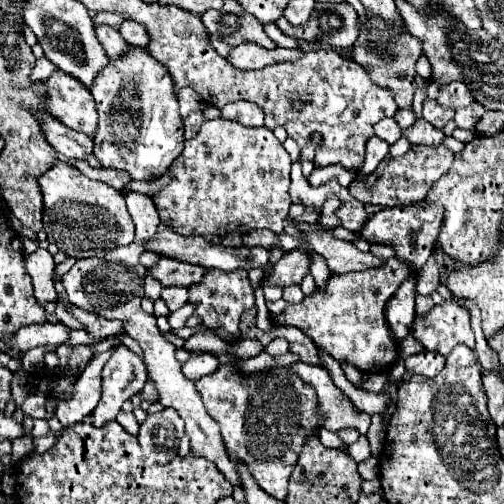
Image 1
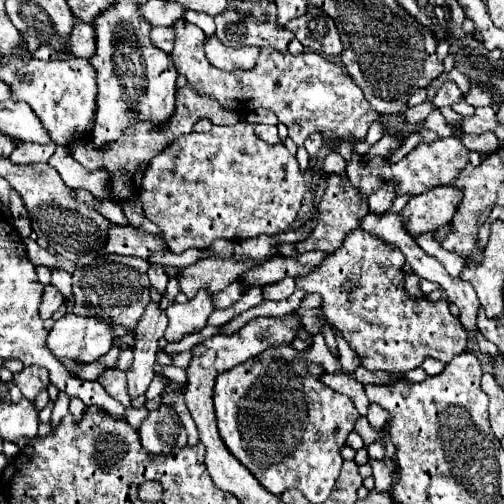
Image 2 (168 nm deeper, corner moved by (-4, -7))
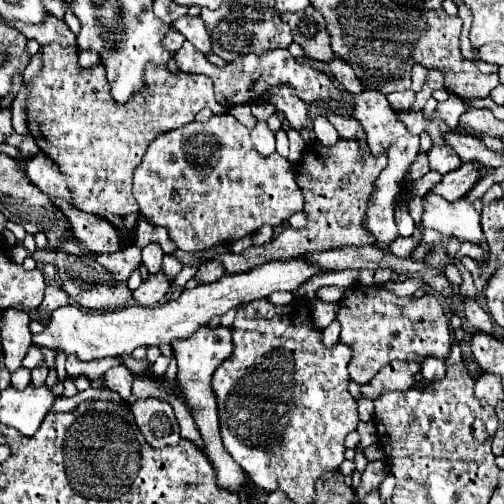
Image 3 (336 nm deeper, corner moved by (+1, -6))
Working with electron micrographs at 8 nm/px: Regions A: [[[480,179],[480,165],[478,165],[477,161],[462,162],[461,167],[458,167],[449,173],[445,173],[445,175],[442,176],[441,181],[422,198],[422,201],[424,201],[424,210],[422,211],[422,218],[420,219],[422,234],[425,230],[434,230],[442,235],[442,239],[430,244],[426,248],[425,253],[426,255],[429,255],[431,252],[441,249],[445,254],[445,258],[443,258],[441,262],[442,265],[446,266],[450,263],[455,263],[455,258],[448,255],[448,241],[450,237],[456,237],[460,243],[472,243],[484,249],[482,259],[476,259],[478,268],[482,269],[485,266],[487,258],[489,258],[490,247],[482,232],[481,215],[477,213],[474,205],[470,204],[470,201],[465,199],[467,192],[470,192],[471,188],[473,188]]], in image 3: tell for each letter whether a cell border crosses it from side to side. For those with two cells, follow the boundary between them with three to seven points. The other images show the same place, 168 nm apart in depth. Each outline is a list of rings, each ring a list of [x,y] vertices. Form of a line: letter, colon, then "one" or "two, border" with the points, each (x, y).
A: two, border (430, 191), (451, 201), (457, 198), (464, 198)

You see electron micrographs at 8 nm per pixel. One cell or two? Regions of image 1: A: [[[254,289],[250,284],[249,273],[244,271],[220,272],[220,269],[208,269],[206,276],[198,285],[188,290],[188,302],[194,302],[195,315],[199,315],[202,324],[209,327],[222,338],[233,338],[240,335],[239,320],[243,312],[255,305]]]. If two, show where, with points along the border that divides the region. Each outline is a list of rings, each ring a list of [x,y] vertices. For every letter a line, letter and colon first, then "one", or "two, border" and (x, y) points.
A: one

